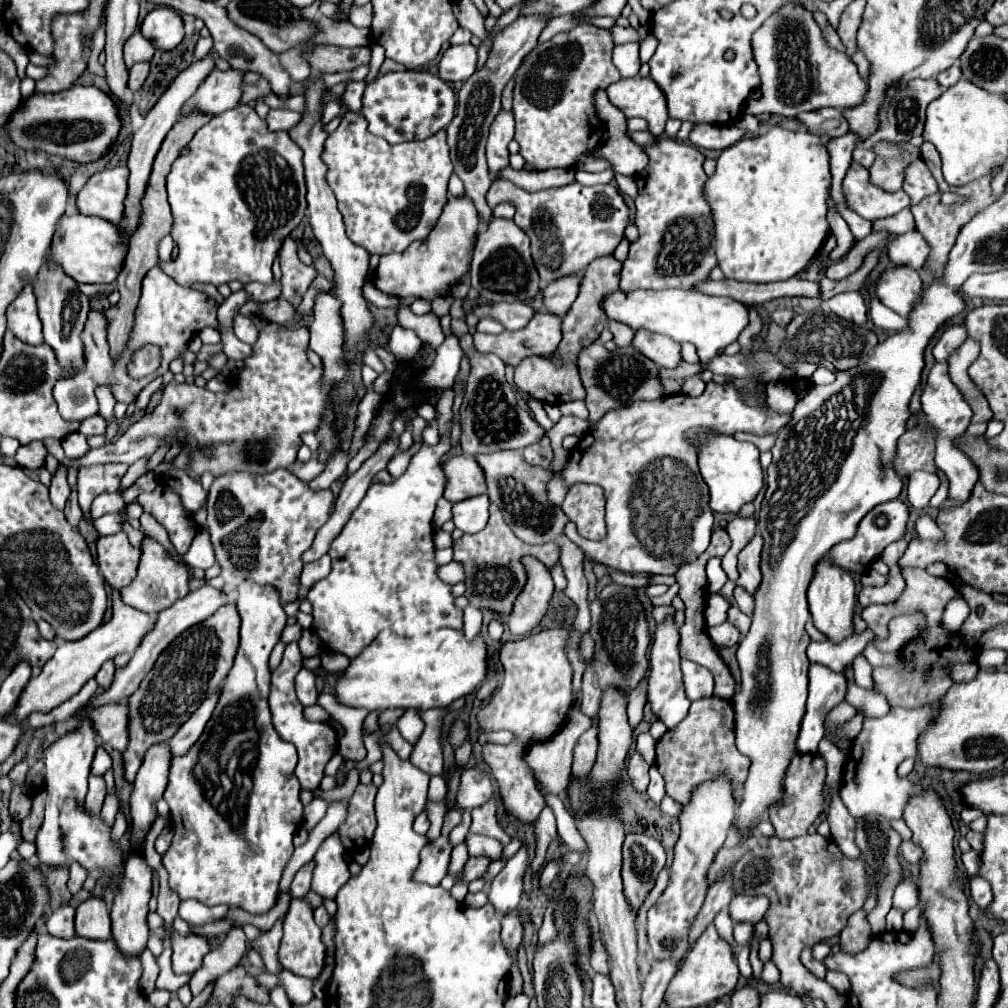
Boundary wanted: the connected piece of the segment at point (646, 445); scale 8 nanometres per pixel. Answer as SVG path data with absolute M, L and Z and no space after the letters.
M707 383L705 391L699 397L689 397L683 393L665 395L657 401L639 401L629 407L609 411L587 435L581 437L577 447L571 451L571 459L567 469L561 475L555 475L547 485L549 501L553 505L561 505L567 493L567 485L573 483L597 483L605 491L607 499L607 535L601 541L589 541L577 535L575 525L565 527L565 535L575 541L587 557L595 561L619 569L625 573L651 573L651 575L675 575L677 569L685 561L695 561L711 541L713 527L713 511L709 509L709 489L703 481L697 465L699 449L691 447L685 441L685 433L689 429L709 429L713 433L735 435L737 431L755 433L755 435L771 435L783 429L791 421L791 413L773 411L763 395L761 405L747 405L741 399L741 391L733 385Z

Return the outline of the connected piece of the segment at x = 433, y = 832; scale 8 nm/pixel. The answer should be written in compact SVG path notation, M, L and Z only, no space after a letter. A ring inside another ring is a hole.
M427 801L426 811L431 823L431 829L429 829L429 833L427 833L427 839L431 841L431 839L437 839L437 837L439 837L439 833L441 833L446 809L443 805L443 801Z

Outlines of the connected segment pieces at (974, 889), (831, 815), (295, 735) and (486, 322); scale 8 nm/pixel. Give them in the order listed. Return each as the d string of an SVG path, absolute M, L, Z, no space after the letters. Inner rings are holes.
M979 876L971 878L969 890L973 903L981 910L985 910L985 907L988 907L993 900L991 886Z
M839 787L831 791L831 805L827 813L827 823L831 827L831 839L837 843L841 853L849 859L857 859L861 853L855 845L855 817L847 811L839 797Z
M289 643L285 647L285 655L281 665L271 671L271 693L269 693L269 709L273 715L273 727L285 741L291 741L297 747L298 763L295 775L302 789L315 790L324 777L325 765L337 751L337 733L327 723L311 723L303 715L303 705L295 697L295 675L301 671L301 653L297 643Z
M487 317L487 319L481 319L477 323L477 331L483 331L483 333L501 333L503 327L499 325L499 321L493 321L491 317Z

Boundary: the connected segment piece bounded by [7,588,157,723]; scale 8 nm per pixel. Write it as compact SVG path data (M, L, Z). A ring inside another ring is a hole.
M112 588L112 604L113 612L111 621L99 625L97 629L93 629L93 633L85 635L83 639L77 641L63 641L59 643L55 655L45 663L45 667L41 669L41 673L37 677L31 677L29 683L25 685L15 709L9 713L7 721L11 723L23 723L25 719L29 719L29 715L33 711L39 713L49 713L55 707L59 707L61 703L65 703L67 699L71 699L75 693L81 691L81 687L97 675L99 667L107 661L113 659L115 655L127 651L133 653L133 649L139 645L141 637L145 637L145 633L149 631L149 625L153 625L155 621L155 613L143 613L137 611L129 605L125 605L120 599L120 592Z

